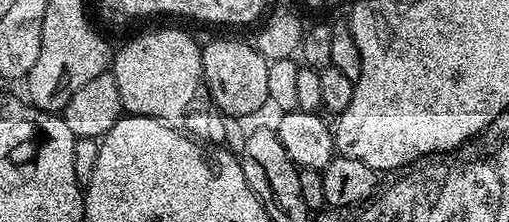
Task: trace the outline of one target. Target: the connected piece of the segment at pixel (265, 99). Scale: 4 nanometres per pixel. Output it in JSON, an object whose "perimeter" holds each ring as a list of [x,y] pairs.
{"perimeter":[[[218,38],[202,46],[202,71],[210,96],[223,115],[231,119],[254,114],[269,103],[268,68],[270,63],[249,41],[237,42],[234,38]]]}

